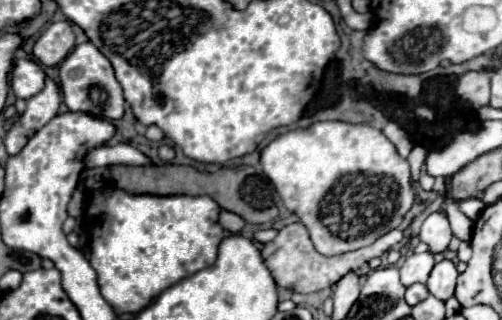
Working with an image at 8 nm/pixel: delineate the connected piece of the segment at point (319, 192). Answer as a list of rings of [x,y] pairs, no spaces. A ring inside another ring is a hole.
[[[318,121],[306,129],[292,129],[276,137],[260,155],[266,177],[282,197],[284,207],[298,215],[308,229],[312,245],[326,257],[342,255],[372,245],[384,233],[402,225],[406,213],[414,205],[414,189],[408,159],[400,157],[394,143],[386,135],[364,123]]]

